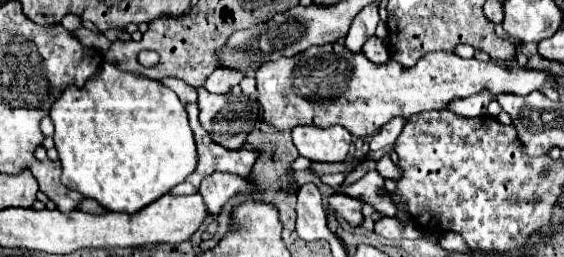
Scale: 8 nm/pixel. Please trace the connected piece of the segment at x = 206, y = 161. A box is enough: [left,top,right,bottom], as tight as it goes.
[179,103,259,195]

